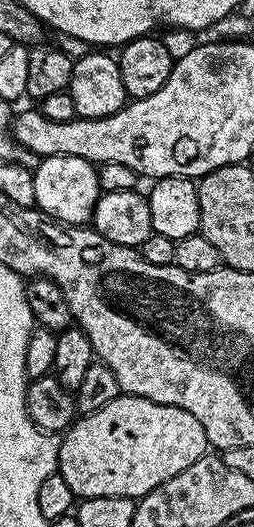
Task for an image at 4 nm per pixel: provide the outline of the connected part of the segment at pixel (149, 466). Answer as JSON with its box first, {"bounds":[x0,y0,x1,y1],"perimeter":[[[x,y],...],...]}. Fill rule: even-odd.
{"bounds":[57,393,208,501],"perimeter":[[[125,393],[119,394],[116,401],[104,405],[104,409],[81,416],[65,432],[64,438],[58,449],[57,474],[62,475],[64,481],[72,485],[75,496],[82,499],[128,497],[137,501],[152,489],[156,489],[156,485],[184,473],[184,469],[188,469],[192,461],[196,461],[208,451],[204,429],[200,421],[192,417],[192,413],[179,407],[160,405],[156,401]]]}

